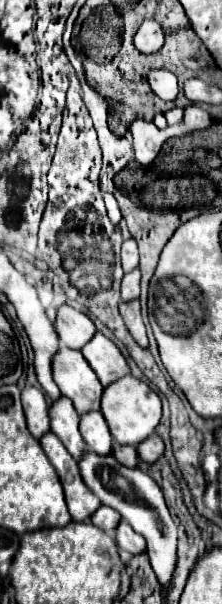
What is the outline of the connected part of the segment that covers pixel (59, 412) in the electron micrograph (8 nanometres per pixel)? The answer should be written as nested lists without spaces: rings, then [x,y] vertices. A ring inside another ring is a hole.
[[[60,395],[60,399],[48,407],[48,415],[50,415],[50,431],[54,431],[58,439],[62,439],[64,447],[70,451],[70,455],[74,455],[76,461],[82,459],[82,455],[86,453],[86,445],[82,443],[82,435],[78,431],[80,415],[76,413],[70,399]]]

